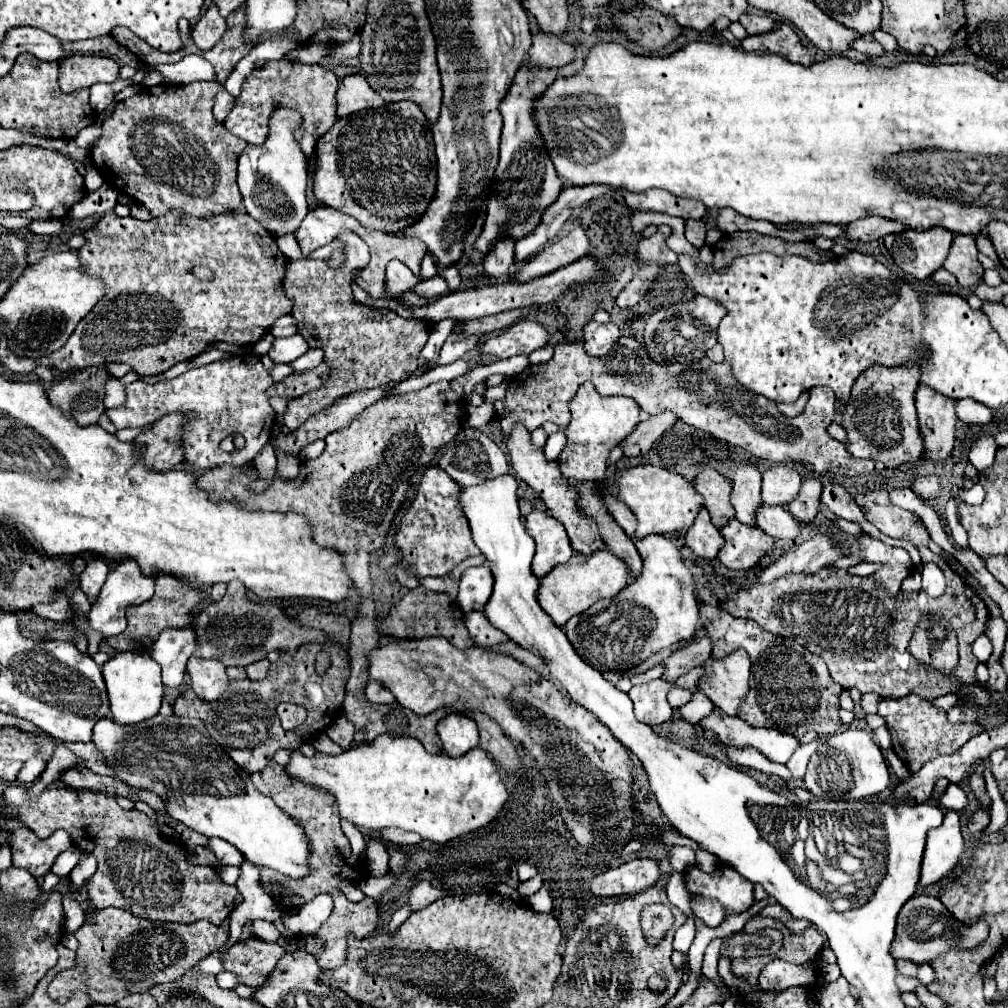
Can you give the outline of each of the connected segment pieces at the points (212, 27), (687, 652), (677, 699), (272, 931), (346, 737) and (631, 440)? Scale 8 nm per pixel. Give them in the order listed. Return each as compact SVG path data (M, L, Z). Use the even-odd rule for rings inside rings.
M210 4L202 18L194 24L192 38L200 50L210 50L216 46L220 36L226 32L226 20L220 16L216 4Z
M708 632L700 638L696 638L692 644L676 650L668 660L664 660L666 672L664 672L664 680L676 680L680 674L692 670L694 666L704 664L708 658L712 656L712 638L708 636Z
M672 688L668 693L668 702L670 702L670 706L672 708L680 708L680 706L684 706L690 698L692 698L693 692L684 688Z
M254 920L252 934L258 938L262 936L262 940L272 940L272 942L276 942L280 938L280 932L276 930L274 922L268 922L268 920Z
M336 718L328 728L326 728L326 734L336 742L340 744L344 750L350 748L350 742L354 742L354 724L346 718Z
M660 412L656 416L648 416L646 420L642 420L634 432L624 438L622 446L624 446L624 454L626 456L642 456L646 454L652 444L668 430L676 424L678 416L674 412Z

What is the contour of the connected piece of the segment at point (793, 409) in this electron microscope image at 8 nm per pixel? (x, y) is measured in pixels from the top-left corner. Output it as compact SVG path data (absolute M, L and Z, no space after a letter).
M808 392L800 394L800 398L798 398L796 402L792 402L792 404L778 404L778 410L780 410L784 416L798 416L798 414L804 410L806 402L808 402Z

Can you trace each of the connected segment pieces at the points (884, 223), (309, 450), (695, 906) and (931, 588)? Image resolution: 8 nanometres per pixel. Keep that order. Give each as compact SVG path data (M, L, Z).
M866 216L860 220L854 220L852 224L846 226L846 236L850 240L878 240L886 234L896 234L900 230L906 230L906 224L900 224L898 220L888 220L888 218L880 218L880 216Z
M317 440L304 448L301 454L301 458L304 460L312 460L314 458L317 458L318 456L320 456L320 454L322 454L325 447L325 440Z
M692 898L692 910L710 928L720 926L720 922L724 920L724 908L716 900L710 900L710 898Z
M924 564L924 570L922 570L922 592L926 592L928 596L932 598L938 598L942 596L946 590L946 580L944 580L944 574L942 570L936 566L936 564Z

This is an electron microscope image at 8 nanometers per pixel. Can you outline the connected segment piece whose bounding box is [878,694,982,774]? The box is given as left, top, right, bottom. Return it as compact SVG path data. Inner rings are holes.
M904 696L898 700L884 698L878 704L878 714L886 720L886 726L892 734L892 748L898 758L908 766L910 774L920 770L924 762L930 760L930 754L944 754L944 750L958 750L972 736L979 734L982 728L978 724L950 724L946 720L946 712L930 706L928 700L920 696Z

